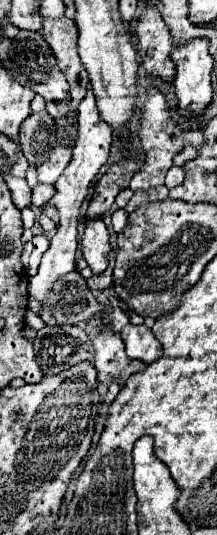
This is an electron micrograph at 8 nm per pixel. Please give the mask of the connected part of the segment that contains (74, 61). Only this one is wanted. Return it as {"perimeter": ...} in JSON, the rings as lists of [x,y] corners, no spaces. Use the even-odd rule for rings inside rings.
{"perimeter":[[[56,18],[48,24],[44,20],[42,28],[44,40],[50,44],[60,70],[66,74],[66,80],[70,84],[70,100],[80,102],[86,96],[86,86],[88,86],[88,74],[82,68],[80,56],[78,56],[78,30],[74,20],[70,18]]]}

